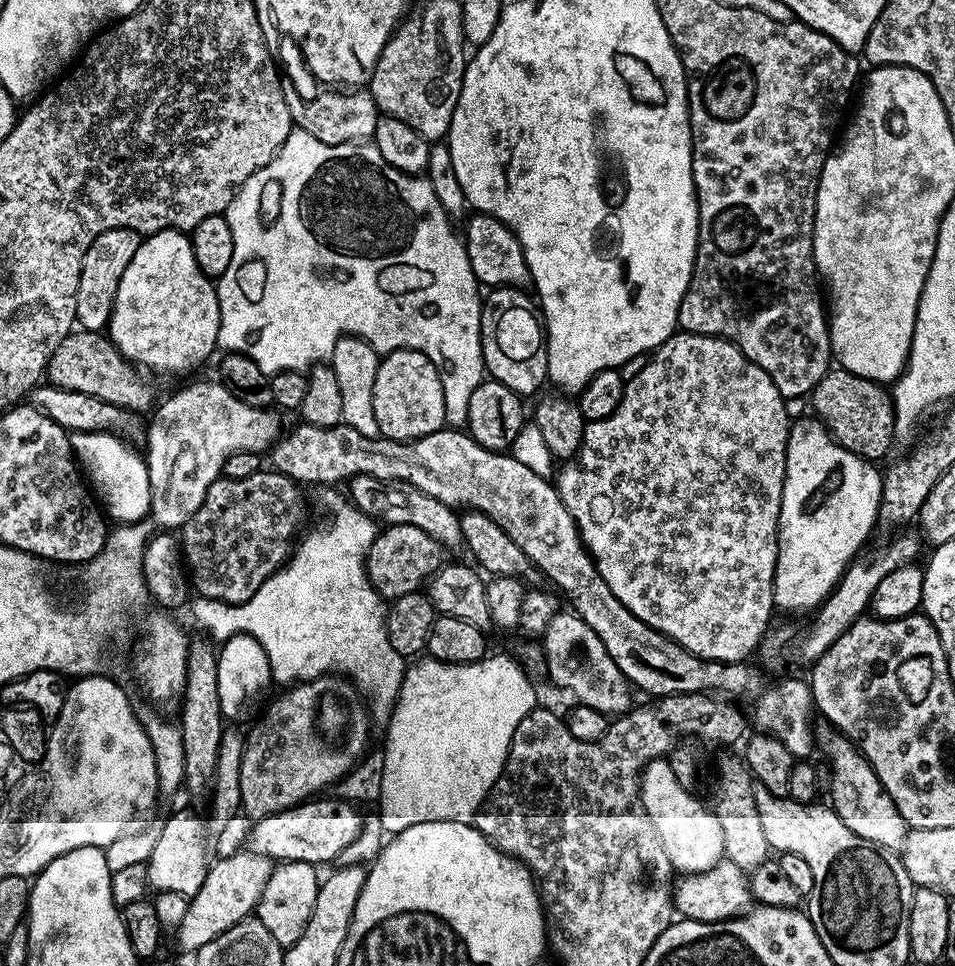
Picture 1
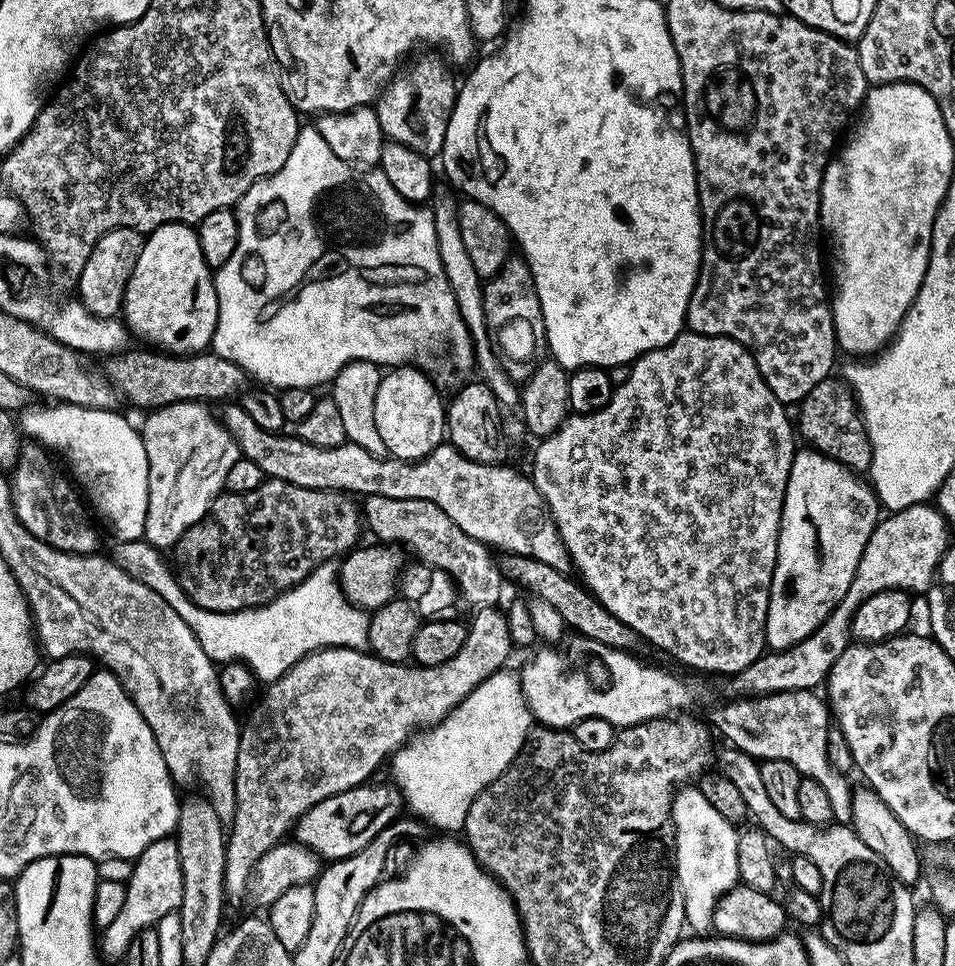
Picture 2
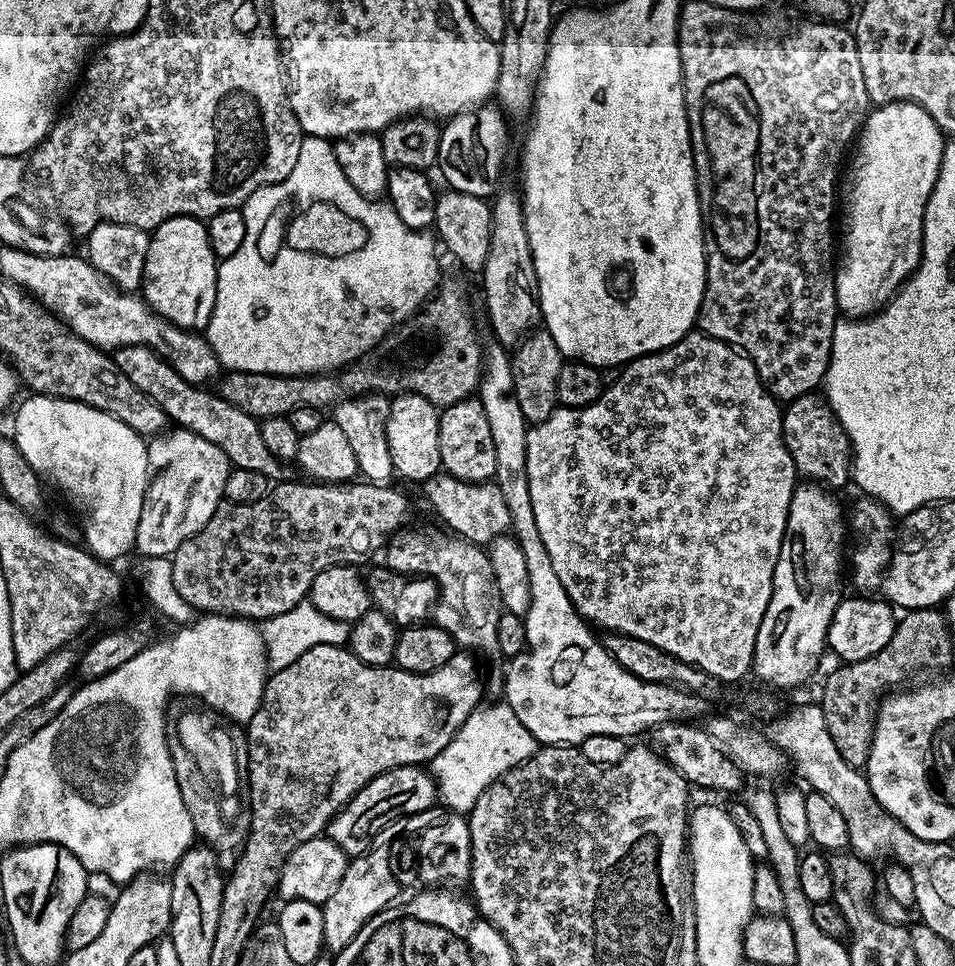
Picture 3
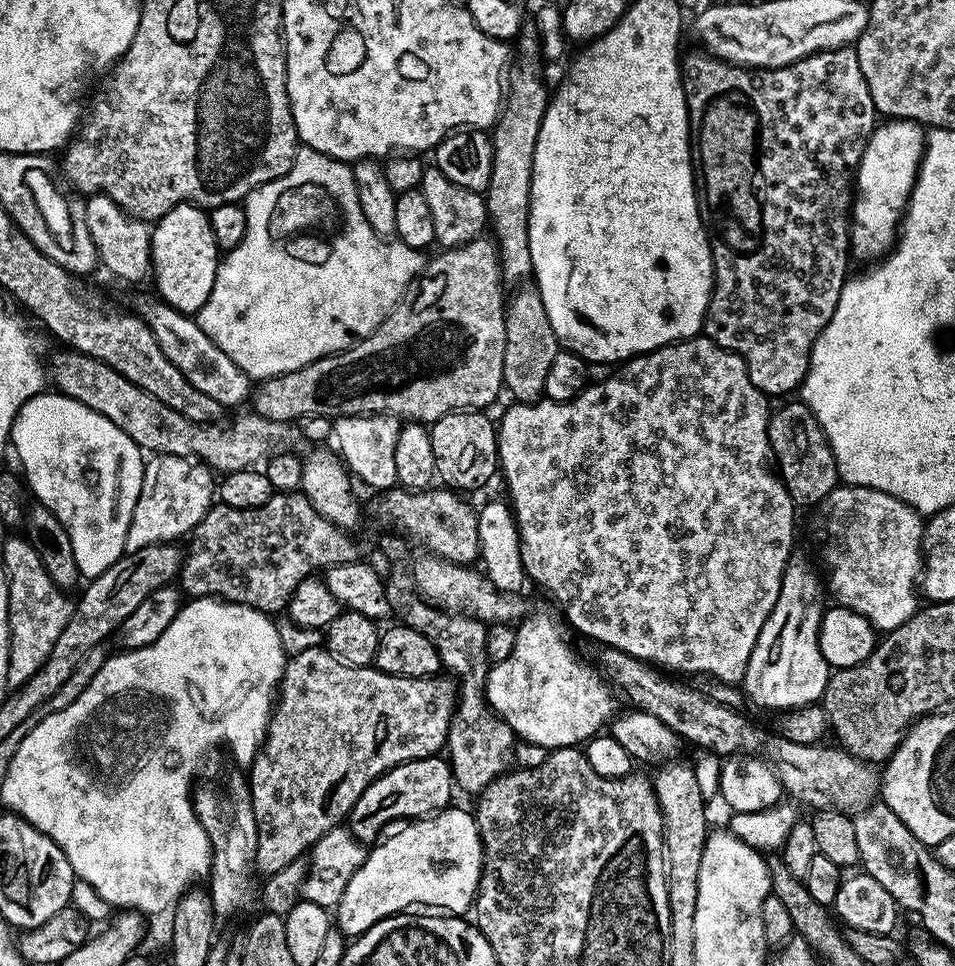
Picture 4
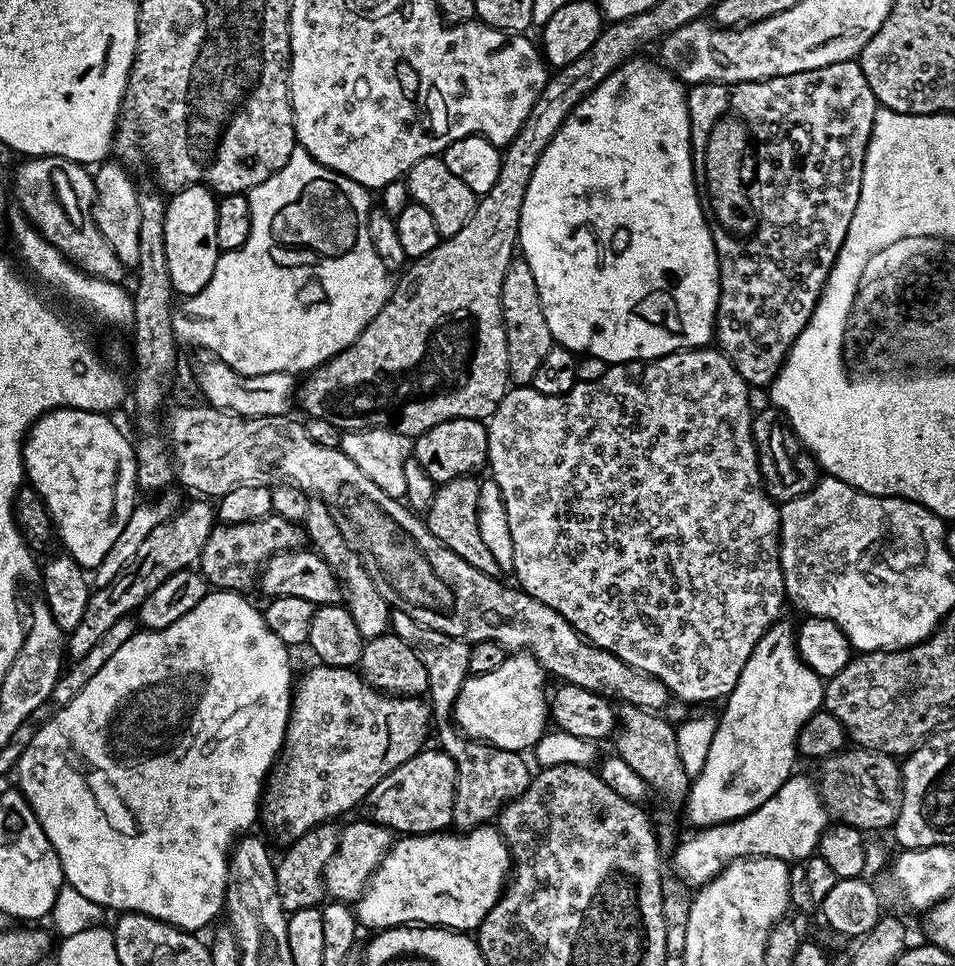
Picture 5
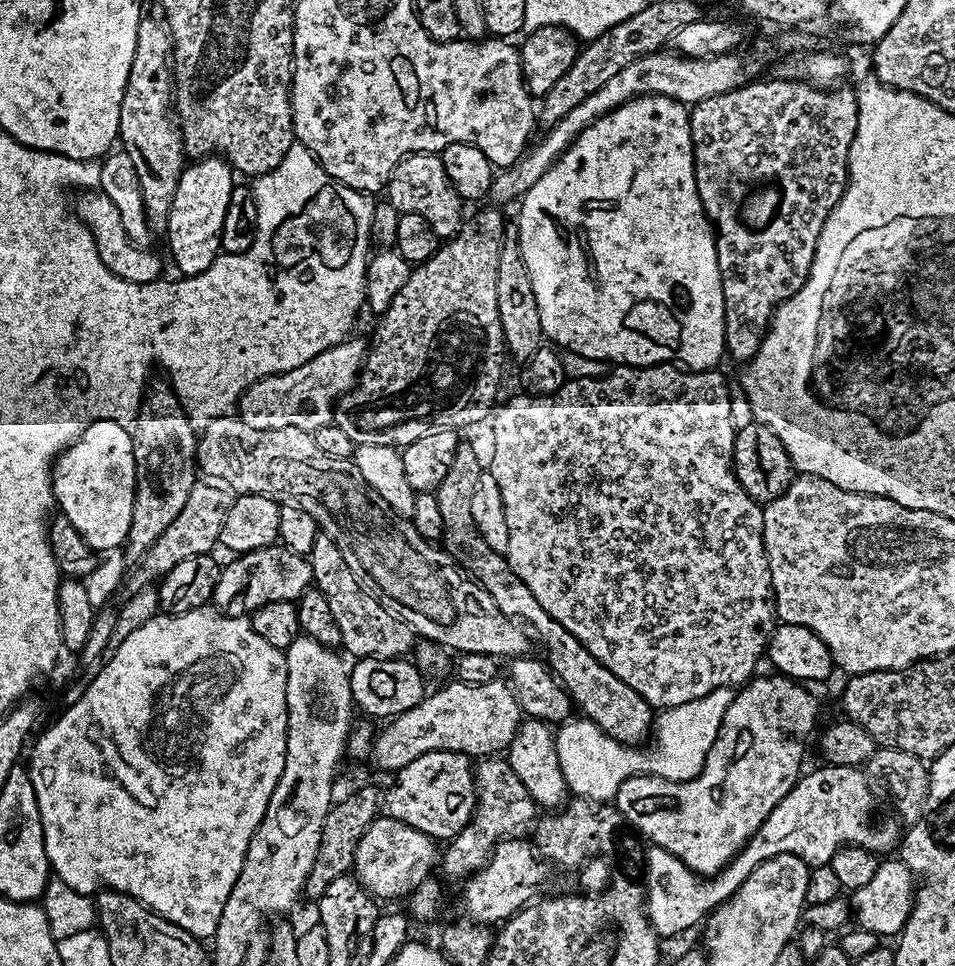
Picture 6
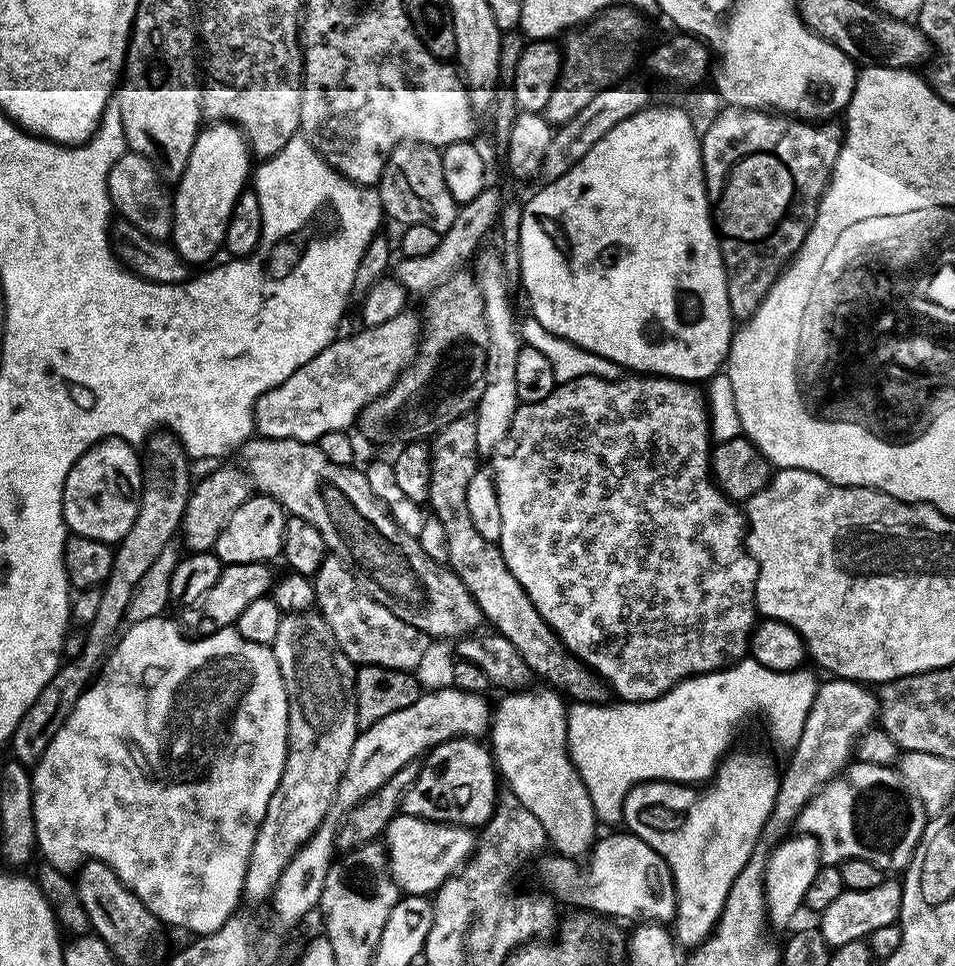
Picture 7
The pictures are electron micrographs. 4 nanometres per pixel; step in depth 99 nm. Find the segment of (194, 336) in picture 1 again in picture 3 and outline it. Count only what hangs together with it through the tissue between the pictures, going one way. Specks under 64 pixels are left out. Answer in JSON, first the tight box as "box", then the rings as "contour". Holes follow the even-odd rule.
{"box":[142,216,218,330],"contour":[[[175,216],[151,233],[146,250],[142,295],[162,318],[189,330],[207,329],[216,305],[218,257],[212,252],[203,219]]]}

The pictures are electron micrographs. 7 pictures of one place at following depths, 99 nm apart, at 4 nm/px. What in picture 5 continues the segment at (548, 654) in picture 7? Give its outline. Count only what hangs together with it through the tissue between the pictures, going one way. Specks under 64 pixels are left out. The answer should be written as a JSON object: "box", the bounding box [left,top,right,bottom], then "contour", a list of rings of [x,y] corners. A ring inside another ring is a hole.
{"box":[426,475,690,801],"contour":[[[475,475],[459,476],[456,480],[451,480],[449,484],[441,484],[437,487],[436,497],[426,513],[426,523],[428,529],[458,558],[470,562],[474,570],[478,570],[487,576],[499,577],[502,569],[498,562],[494,562],[494,557],[490,555],[490,549],[486,547],[486,542],[482,542],[482,534],[478,531],[478,494],[480,493],[480,480]],[[621,703],[618,708],[618,727],[614,733],[616,740],[615,755],[620,756],[642,778],[653,793],[657,792],[664,800],[683,801],[687,797],[690,778],[686,774],[686,766],[682,766],[682,754],[678,754],[678,738],[673,721],[665,720],[659,712],[651,712],[648,708],[639,708],[634,704]]]}

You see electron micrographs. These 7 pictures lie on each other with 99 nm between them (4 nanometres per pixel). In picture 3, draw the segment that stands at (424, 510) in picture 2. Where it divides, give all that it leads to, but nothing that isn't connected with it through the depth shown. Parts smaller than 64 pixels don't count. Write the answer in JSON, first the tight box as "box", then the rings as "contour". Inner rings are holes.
{"box":[382,527,502,653],"contour":[[[401,527],[389,539],[382,552],[383,563],[396,572],[419,574],[435,580],[438,599],[430,613],[431,619],[442,630],[446,630],[450,634],[450,638],[454,638],[454,642],[461,649],[475,650],[477,653],[493,651],[498,642],[498,618],[502,611],[502,605],[500,591],[494,582],[494,570],[490,566],[487,551],[481,545],[472,544],[461,536],[449,534],[443,527],[440,527],[441,529],[408,527]]]}

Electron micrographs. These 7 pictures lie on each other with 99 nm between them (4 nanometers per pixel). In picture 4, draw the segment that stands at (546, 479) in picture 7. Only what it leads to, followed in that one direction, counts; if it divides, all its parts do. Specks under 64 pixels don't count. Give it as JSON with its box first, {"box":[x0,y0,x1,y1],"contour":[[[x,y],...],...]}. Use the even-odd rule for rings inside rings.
{"box":[498,334,798,686],"contour":[[[697,334],[690,340],[679,340],[677,344],[668,344],[664,348],[655,348],[653,352],[645,352],[643,356],[633,356],[621,368],[624,368],[621,372],[620,369],[613,371],[611,376],[602,381],[589,383],[588,387],[583,392],[579,392],[573,400],[567,400],[561,404],[556,404],[547,398],[541,398],[533,404],[509,403],[510,406],[505,410],[504,417],[498,420],[498,443],[500,446],[498,468],[502,476],[504,472],[504,480],[508,483],[509,497],[507,496],[507,499],[510,501],[510,507],[516,517],[516,529],[520,531],[520,553],[522,554],[524,571],[529,581],[537,580],[556,599],[557,606],[561,608],[559,611],[569,625],[572,623],[582,635],[597,640],[600,646],[617,648],[653,666],[661,664],[662,667],[669,668],[672,672],[701,672],[704,676],[712,676],[708,678],[713,681],[733,686],[739,685],[746,674],[750,654],[758,642],[758,634],[762,630],[770,610],[774,610],[774,602],[778,602],[778,590],[782,586],[782,574],[786,570],[788,561],[794,555],[792,531],[796,528],[798,508],[797,505],[793,504],[784,481],[774,471],[774,457],[768,437],[769,397],[759,392],[754,386],[754,382],[750,382],[748,364],[743,358],[736,352],[718,346],[703,334]]]}

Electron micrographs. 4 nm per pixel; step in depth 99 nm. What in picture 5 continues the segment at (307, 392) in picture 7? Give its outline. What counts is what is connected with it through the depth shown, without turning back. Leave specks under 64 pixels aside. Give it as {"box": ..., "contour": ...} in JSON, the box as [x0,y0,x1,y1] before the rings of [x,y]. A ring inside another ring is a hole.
{"box":[196,354,298,416],"contour":[[[208,354],[205,355],[205,360],[200,360],[196,364],[196,380],[200,383],[200,392],[205,396],[207,403],[214,408],[220,408],[223,412],[233,412],[235,416],[287,416],[289,415],[290,409],[288,407],[293,407],[294,397],[298,392],[298,384],[295,380],[293,373],[291,372],[275,372],[274,374],[258,374],[257,376],[243,376],[242,374],[238,374],[235,372],[233,368],[230,366],[226,366],[226,362],[222,362],[221,360],[217,360],[215,356]]]}

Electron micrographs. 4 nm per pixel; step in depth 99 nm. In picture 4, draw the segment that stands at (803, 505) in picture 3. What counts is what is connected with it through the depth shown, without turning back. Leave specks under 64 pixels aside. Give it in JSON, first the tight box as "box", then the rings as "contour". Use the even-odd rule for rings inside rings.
{"box":[742,554,830,714],"contour":[[[800,554],[793,555],[782,574],[782,586],[778,590],[778,602],[774,602],[774,610],[766,618],[762,630],[758,634],[758,642],[750,654],[750,662],[746,666],[746,674],[742,681],[742,691],[749,701],[753,700],[760,708],[769,708],[775,714],[783,714],[793,708],[801,708],[807,704],[815,704],[821,699],[828,685],[830,669],[826,658],[820,653],[820,620],[826,611],[826,588],[816,577],[812,564],[803,560]]]}

